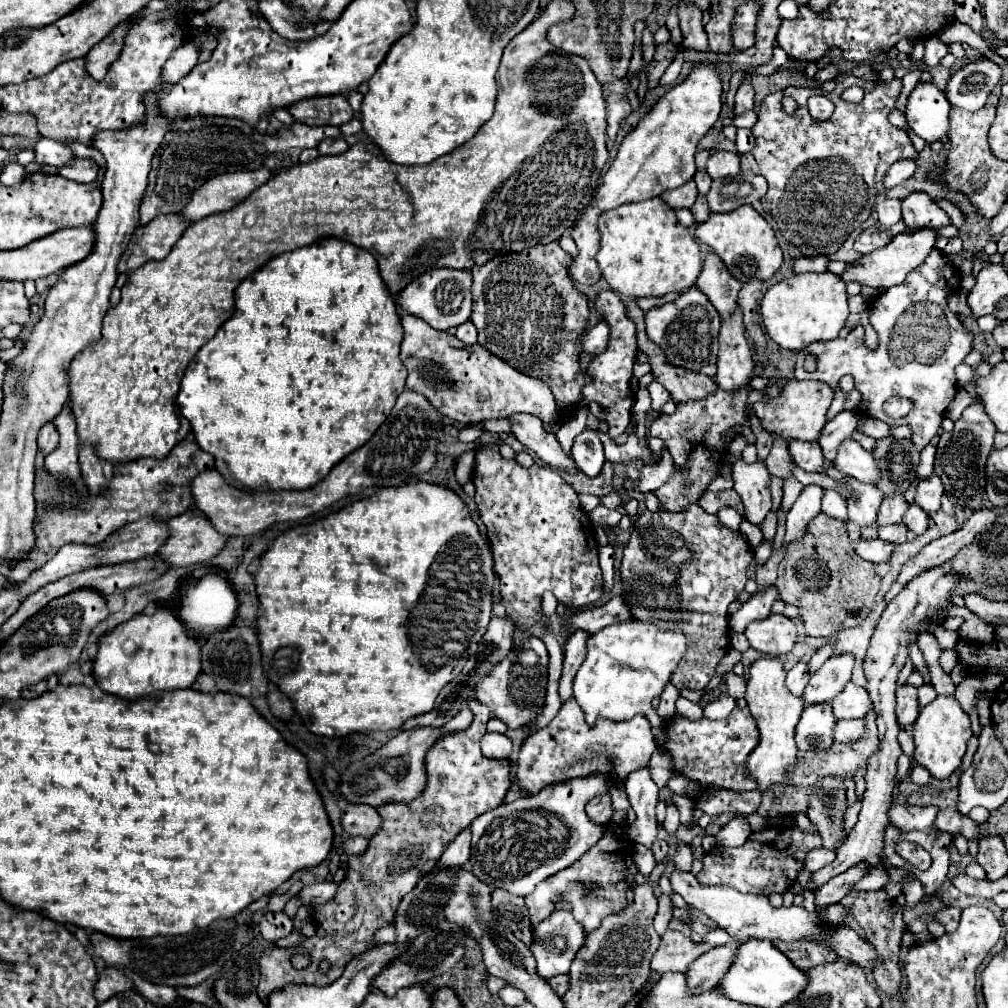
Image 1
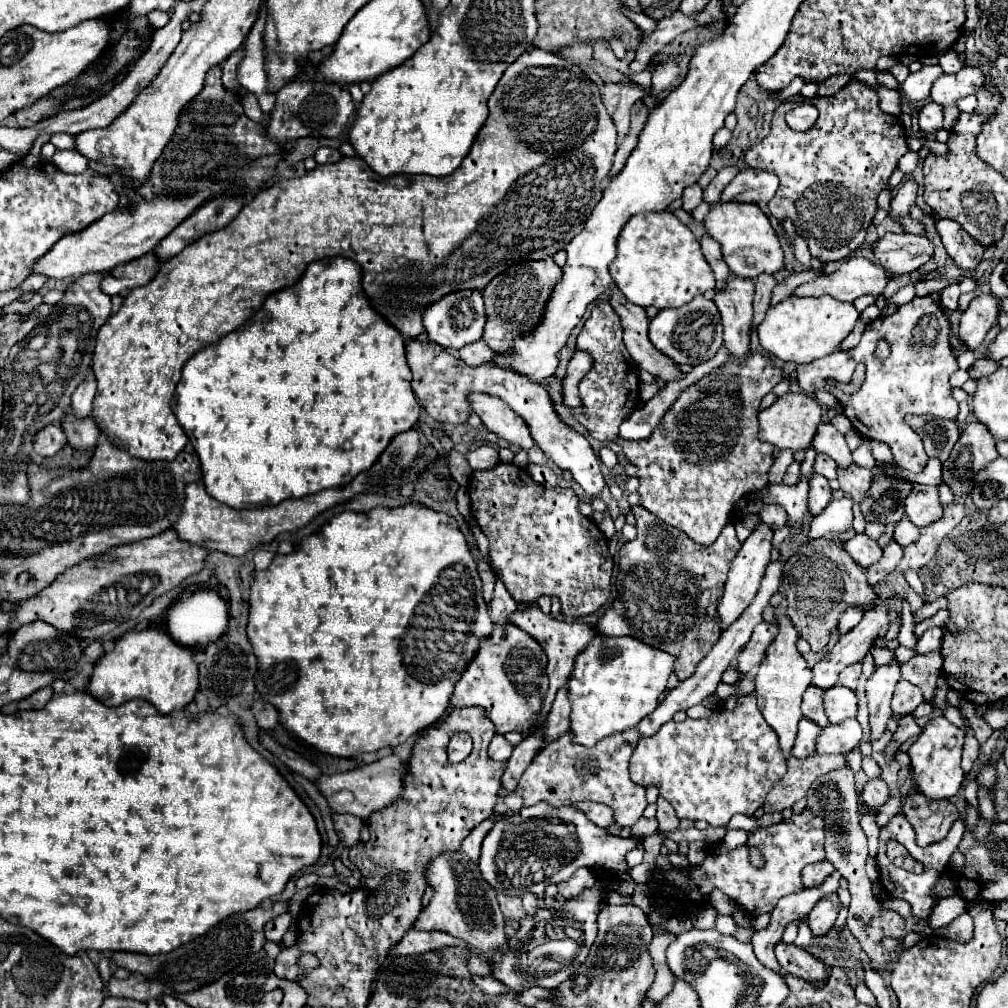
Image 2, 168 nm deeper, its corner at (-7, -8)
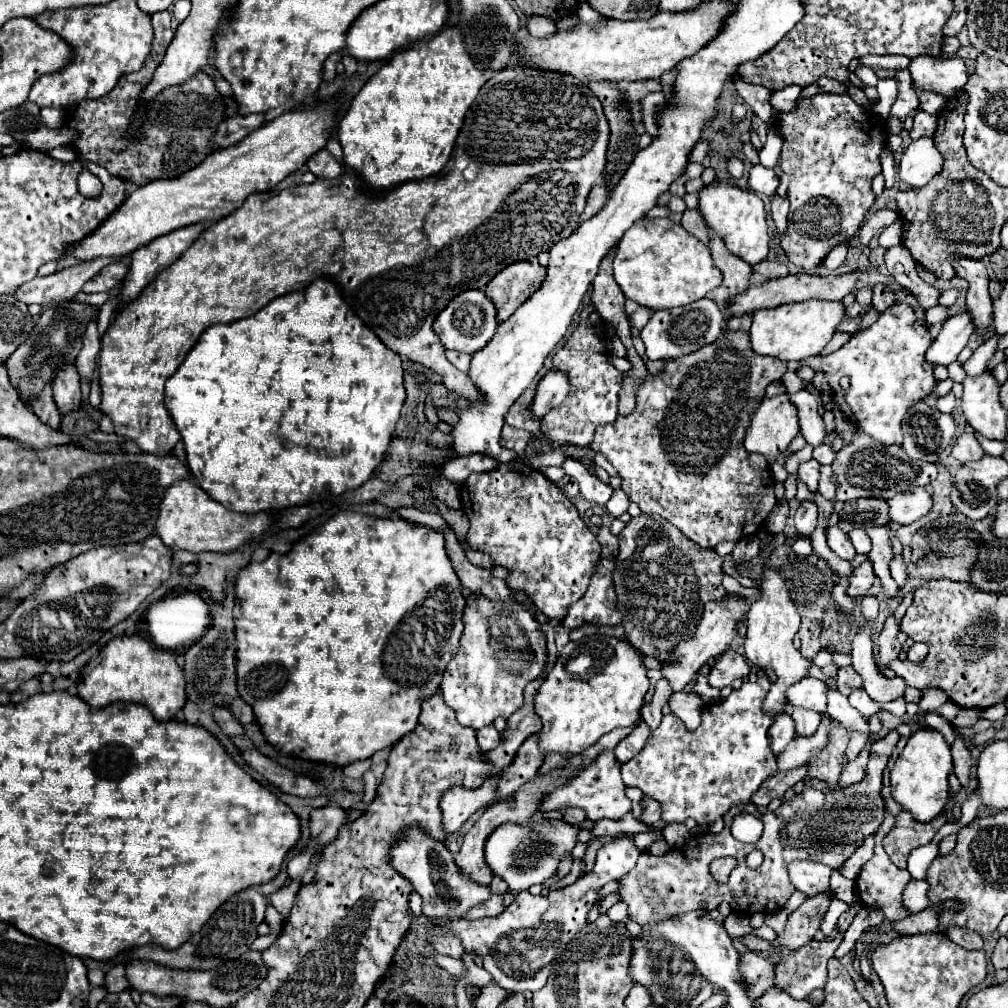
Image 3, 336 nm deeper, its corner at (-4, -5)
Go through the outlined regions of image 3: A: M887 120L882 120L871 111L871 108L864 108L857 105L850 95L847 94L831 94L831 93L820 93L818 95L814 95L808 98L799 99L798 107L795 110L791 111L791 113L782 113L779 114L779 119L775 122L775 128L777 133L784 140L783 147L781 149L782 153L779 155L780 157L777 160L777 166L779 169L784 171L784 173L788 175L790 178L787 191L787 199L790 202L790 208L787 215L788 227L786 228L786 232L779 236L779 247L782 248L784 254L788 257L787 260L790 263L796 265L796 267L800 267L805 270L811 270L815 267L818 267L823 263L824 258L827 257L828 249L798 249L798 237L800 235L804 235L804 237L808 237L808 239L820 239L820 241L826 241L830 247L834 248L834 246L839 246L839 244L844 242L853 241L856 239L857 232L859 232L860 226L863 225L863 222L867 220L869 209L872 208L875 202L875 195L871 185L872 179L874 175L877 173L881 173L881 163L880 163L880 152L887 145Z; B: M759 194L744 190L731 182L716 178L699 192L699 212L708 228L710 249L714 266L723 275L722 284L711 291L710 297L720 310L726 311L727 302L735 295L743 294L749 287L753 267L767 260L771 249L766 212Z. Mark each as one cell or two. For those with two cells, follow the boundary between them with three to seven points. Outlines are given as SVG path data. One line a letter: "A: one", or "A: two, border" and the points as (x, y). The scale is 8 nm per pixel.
A: one
B: two, border (706, 224), (721, 238), (727, 248), (751, 266)

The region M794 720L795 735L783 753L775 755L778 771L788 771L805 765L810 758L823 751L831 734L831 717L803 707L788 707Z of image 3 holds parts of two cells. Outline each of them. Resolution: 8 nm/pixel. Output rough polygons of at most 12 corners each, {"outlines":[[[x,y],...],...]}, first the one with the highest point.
{"outlines":[[[788,707],[795,735],[816,734],[821,714],[803,707]],[[821,716],[816,734],[796,737],[775,755],[778,771],[805,765],[823,751],[831,717]]]}

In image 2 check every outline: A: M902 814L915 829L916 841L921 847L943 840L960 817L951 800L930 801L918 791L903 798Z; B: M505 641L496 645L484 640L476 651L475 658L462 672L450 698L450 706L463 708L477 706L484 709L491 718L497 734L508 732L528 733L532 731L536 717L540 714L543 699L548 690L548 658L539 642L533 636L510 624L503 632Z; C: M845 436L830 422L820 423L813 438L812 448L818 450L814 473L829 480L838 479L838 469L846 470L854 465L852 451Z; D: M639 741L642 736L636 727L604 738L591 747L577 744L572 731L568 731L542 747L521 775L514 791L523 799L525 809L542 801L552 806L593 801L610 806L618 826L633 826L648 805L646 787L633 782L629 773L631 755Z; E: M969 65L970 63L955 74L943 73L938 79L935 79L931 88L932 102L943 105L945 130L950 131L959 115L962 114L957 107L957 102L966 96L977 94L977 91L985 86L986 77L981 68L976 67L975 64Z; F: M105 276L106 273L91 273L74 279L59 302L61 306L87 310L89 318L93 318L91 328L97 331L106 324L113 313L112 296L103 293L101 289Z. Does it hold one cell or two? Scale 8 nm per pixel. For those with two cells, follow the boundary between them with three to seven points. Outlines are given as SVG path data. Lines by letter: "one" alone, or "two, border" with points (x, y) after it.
A: one
B: one
C: two, border (818, 453), (825, 453), (838, 468)
D: one
E: one
F: one

